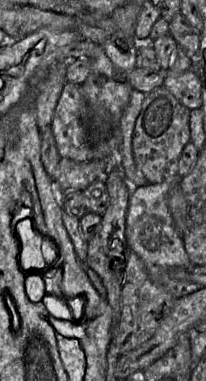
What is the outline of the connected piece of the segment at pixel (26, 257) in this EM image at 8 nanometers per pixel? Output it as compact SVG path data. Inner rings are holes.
M29 218L16 225L16 236L19 240L19 262L24 272L39 274L47 267L48 257L43 246L43 236Z

